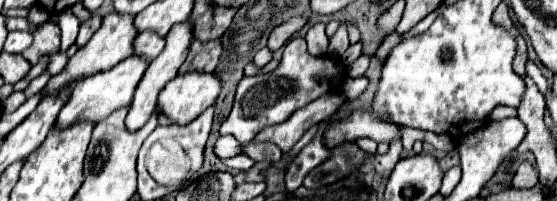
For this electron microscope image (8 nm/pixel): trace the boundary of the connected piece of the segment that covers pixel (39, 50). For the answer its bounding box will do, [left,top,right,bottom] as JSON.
[23,22,59,64]

